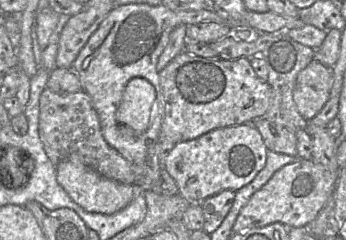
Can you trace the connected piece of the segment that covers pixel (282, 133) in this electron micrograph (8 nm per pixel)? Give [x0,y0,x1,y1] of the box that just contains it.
[251,117,297,156]

